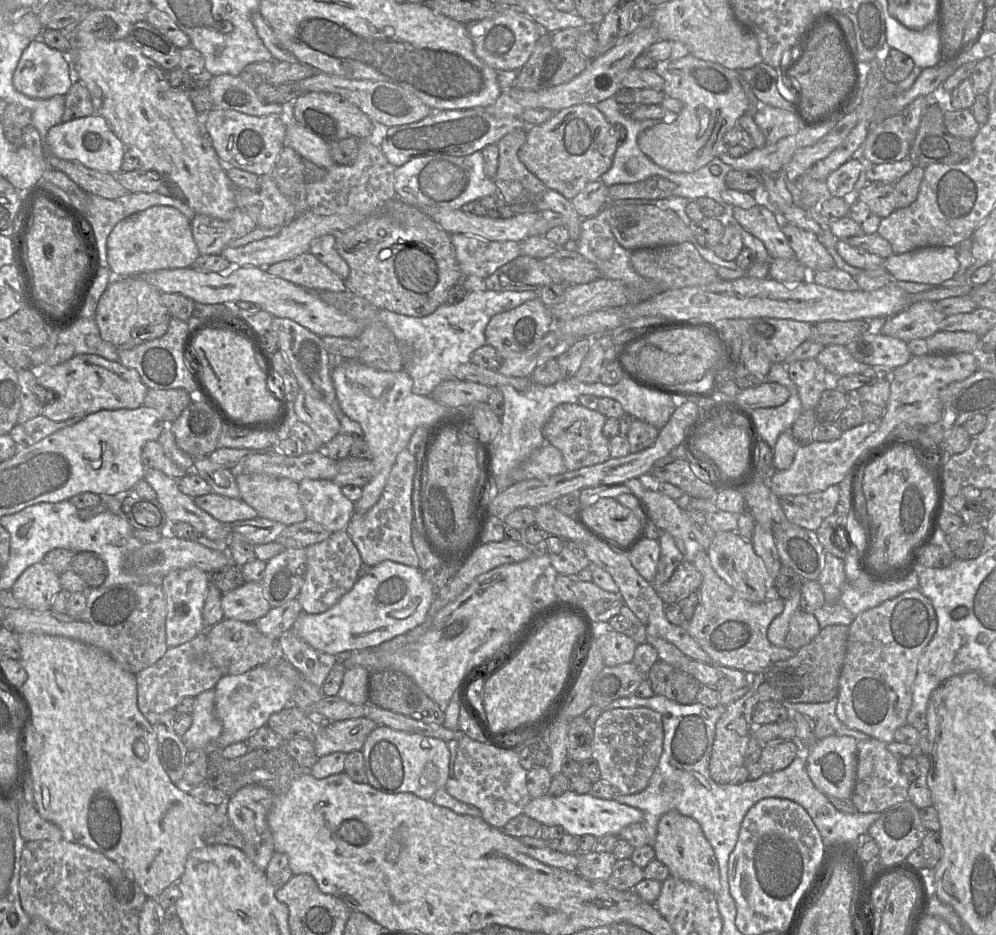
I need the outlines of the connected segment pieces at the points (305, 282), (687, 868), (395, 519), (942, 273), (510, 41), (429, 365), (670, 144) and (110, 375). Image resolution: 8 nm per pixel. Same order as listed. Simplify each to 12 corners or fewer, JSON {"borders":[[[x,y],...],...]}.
{"borders":[[[310,252],[271,264],[270,275],[312,292],[347,290]],[[661,816],[656,859],[670,874],[720,892],[714,850],[699,823]],[[397,455],[378,502],[345,531],[363,564],[419,568],[415,456]],[[956,247],[892,254],[896,281],[940,285],[960,267]],[[520,9],[464,24],[477,57],[518,70],[542,32]],[[472,291],[424,317],[379,309],[428,396],[537,291]],[[692,54],[656,62],[683,108],[642,131],[665,170],[696,171],[751,110],[739,73]],[[95,354],[37,370],[54,393],[54,422],[135,409],[148,391],[136,370]]]}

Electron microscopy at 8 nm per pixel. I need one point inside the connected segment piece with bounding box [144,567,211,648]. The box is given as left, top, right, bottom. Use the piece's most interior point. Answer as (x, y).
(185, 590)

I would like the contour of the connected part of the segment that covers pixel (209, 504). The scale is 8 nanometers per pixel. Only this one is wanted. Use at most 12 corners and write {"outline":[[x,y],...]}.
{"outline":[[211,493],[193,500],[226,526],[259,517],[242,499]]}

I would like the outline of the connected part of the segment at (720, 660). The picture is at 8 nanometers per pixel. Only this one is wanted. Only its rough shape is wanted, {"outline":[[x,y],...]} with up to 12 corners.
{"outline":[[707,551],[700,600],[686,622],[718,666],[754,675],[797,650],[773,645],[784,600],[750,602]]}

